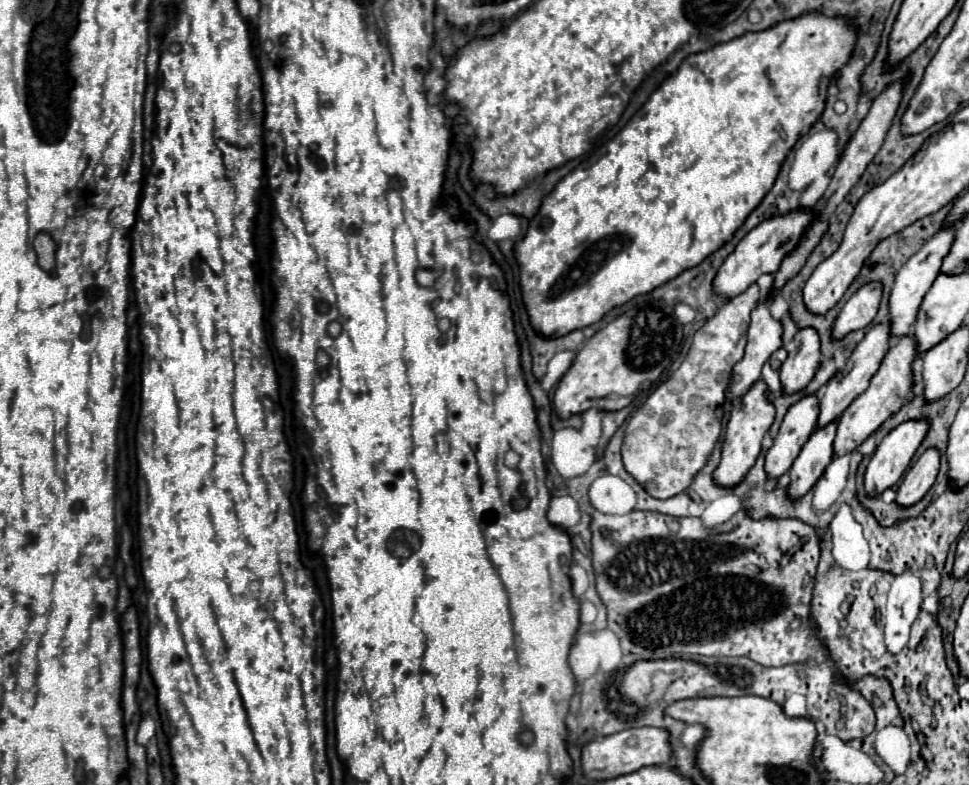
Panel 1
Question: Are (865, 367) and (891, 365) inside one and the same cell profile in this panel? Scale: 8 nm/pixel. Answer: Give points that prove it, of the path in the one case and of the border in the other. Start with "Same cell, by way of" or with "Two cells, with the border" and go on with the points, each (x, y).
Two cells, with the border (837, 422), (837, 419), (847, 410), (847, 407), (869, 386), (871, 377), (877, 373), (883, 357), (889, 351), (891, 339)

